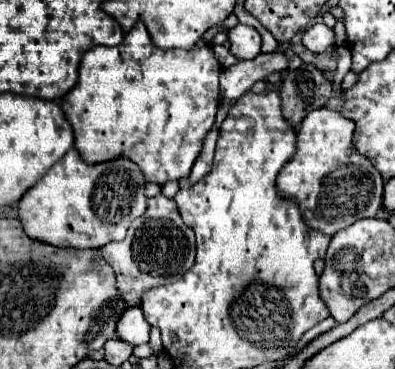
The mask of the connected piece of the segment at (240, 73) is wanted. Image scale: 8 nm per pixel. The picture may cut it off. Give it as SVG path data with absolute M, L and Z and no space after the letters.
M283 51L257 55L251 61L239 61L221 71L221 95L225 101L235 101L245 95L259 79L267 79L273 71L285 71L289 59Z

